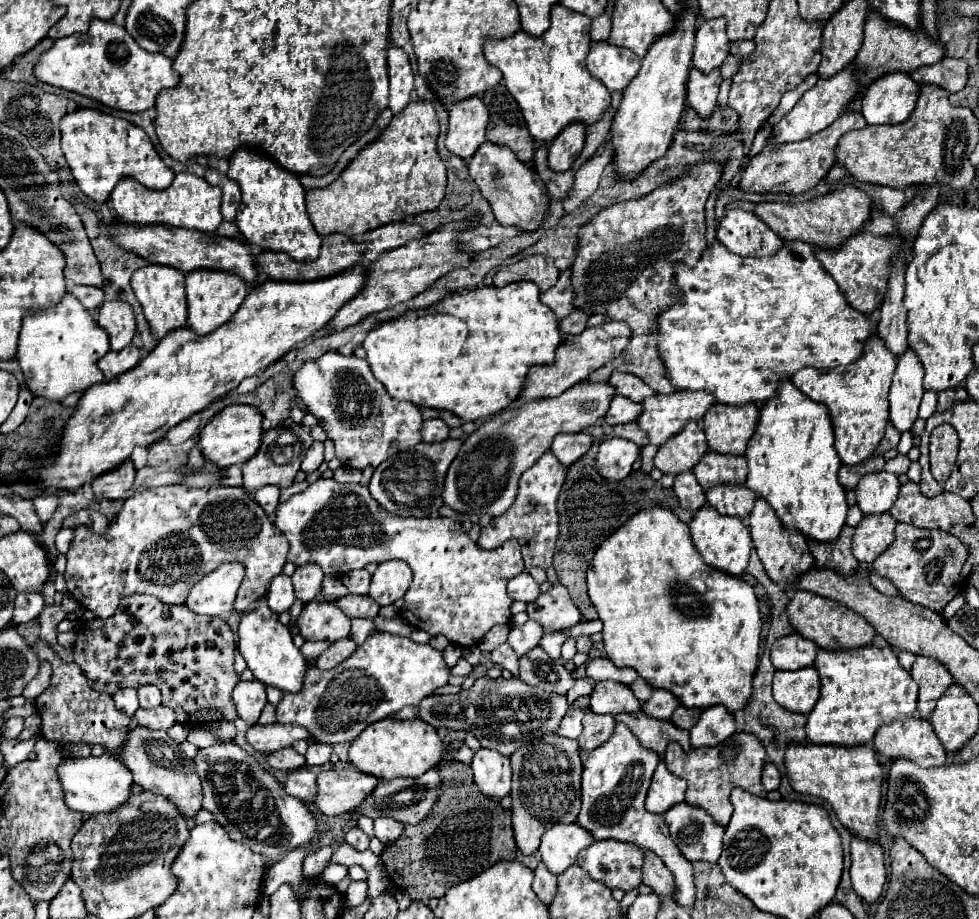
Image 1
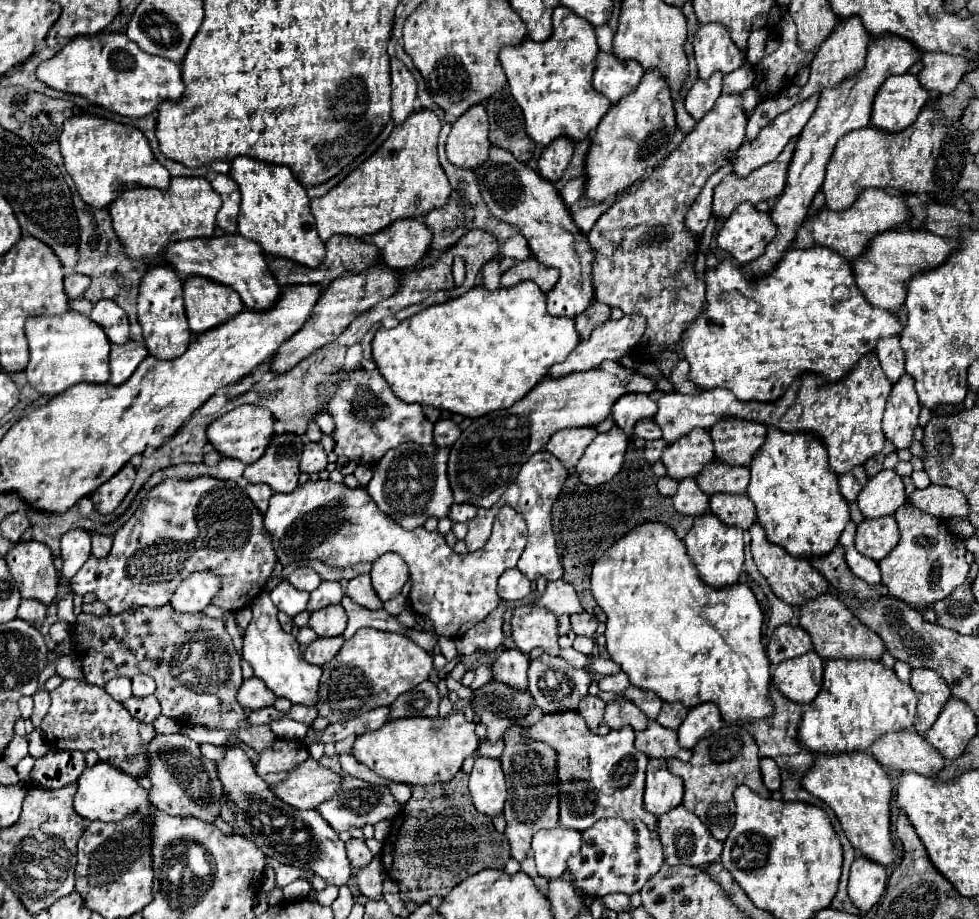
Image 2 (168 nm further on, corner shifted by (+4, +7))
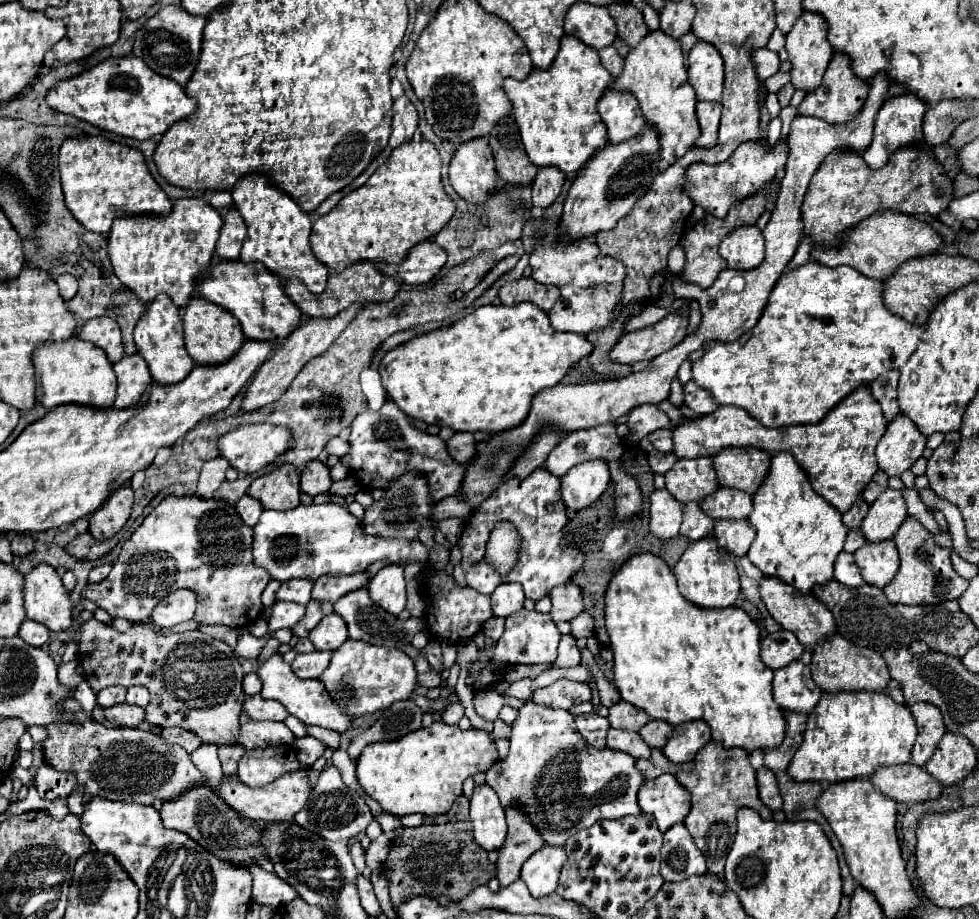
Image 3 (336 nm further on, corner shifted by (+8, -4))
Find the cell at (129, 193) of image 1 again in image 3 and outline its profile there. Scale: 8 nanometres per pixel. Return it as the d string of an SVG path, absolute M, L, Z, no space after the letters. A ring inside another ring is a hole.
M202 198L174 200L172 212L166 216L154 214L130 214L116 218L110 230L110 262L120 282L136 292L142 302L152 302L156 294L164 292L176 306L188 304L194 292L194 278L208 268L222 218Z

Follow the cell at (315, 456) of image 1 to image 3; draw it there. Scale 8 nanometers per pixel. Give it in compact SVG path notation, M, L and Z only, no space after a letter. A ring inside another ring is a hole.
M310 460L300 474L300 488L310 496L326 494L330 490L330 484L332 484L330 470L320 460Z

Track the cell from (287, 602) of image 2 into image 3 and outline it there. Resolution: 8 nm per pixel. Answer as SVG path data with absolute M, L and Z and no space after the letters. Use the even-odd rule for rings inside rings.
M278 600L272 606L272 616L270 616L270 632L276 632L278 628L292 628L296 622L302 620L306 608L300 604L292 604L292 602L284 602Z

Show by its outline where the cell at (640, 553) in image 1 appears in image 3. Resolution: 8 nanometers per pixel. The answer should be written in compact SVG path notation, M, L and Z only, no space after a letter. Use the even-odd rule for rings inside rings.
M650 552L636 554L632 558L628 558L614 572L614 576L612 576L612 580L606 588L606 594L604 594L604 602L606 602L606 606L604 606L606 630L608 630L608 636L610 636L610 648L614 652L614 682L616 682L616 688L618 688L622 700L628 700L630 704L636 704L638 708L646 710L650 718L666 720L672 726L682 724L682 722L690 722L690 720L704 720L704 722L708 722L708 726L712 730L712 740L720 742L726 748L740 746L740 748L752 752L756 748L766 750L766 748L772 748L772 746L780 744L780 740L784 738L786 722L784 722L780 706L776 706L776 702L772 698L772 676L774 676L774 672L762 664L762 660L760 660L760 630L742 608L730 606L730 608L720 608L718 610L718 608L702 608L702 606L696 606L696 604L688 602L680 594L678 584L676 584L676 576L672 574L670 566L662 558L658 558Z

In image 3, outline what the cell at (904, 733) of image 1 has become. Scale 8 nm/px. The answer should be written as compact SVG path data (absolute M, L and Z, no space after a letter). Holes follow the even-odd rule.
M914 762L876 768L870 782L876 786L876 790L896 802L914 804L940 796L940 782L932 778L926 768Z

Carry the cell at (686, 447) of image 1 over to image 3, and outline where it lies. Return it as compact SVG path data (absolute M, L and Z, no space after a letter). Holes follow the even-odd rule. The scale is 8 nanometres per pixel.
M710 456L680 458L664 476L666 476L666 490L678 502L690 502L690 500L700 502L704 496L712 494L718 488Z

